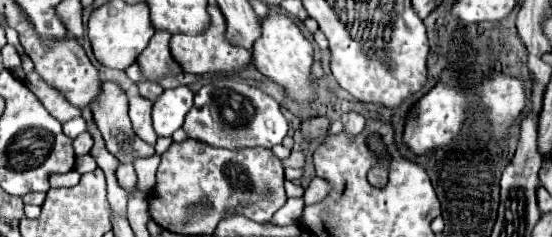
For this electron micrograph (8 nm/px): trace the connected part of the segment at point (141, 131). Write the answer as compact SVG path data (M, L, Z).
M139 94L129 96L129 118L133 122L135 134L145 142L155 144L157 134L155 134L155 130L151 126L151 106L153 106L153 102L145 100Z

